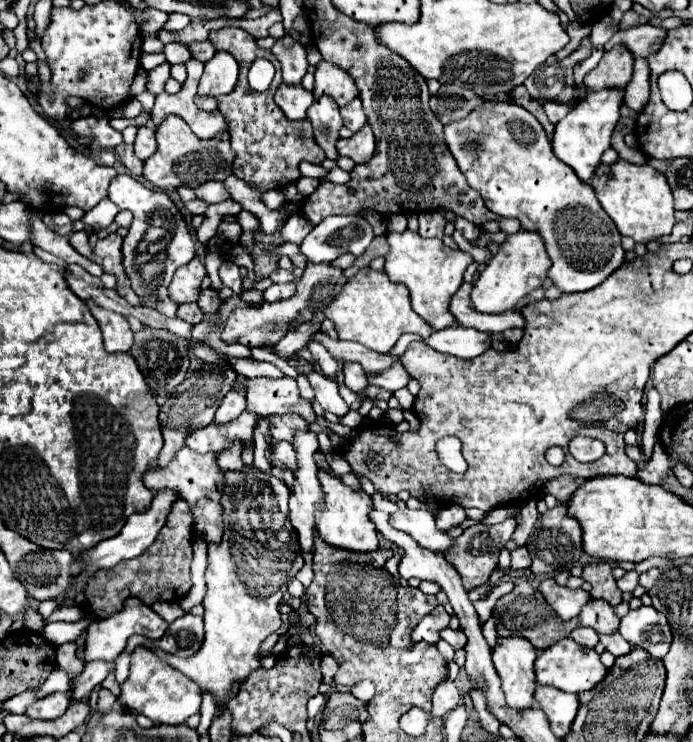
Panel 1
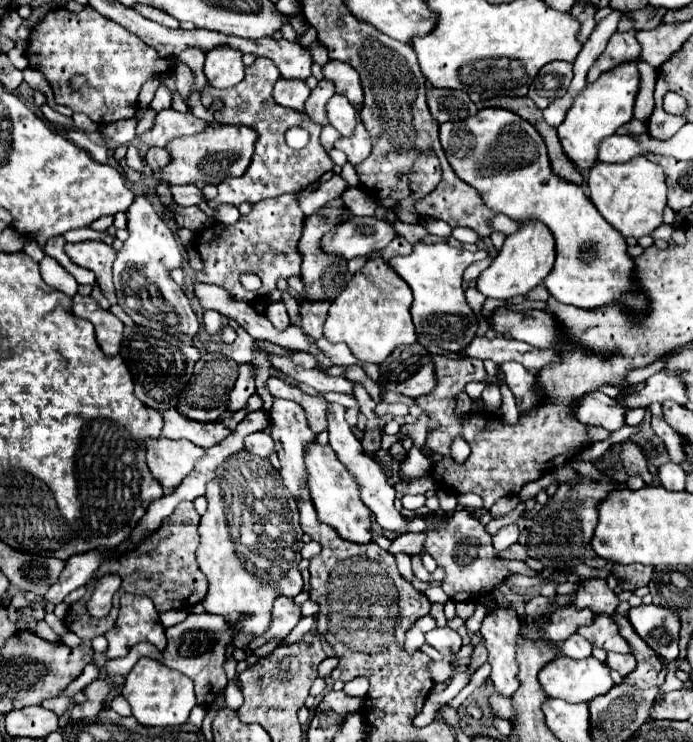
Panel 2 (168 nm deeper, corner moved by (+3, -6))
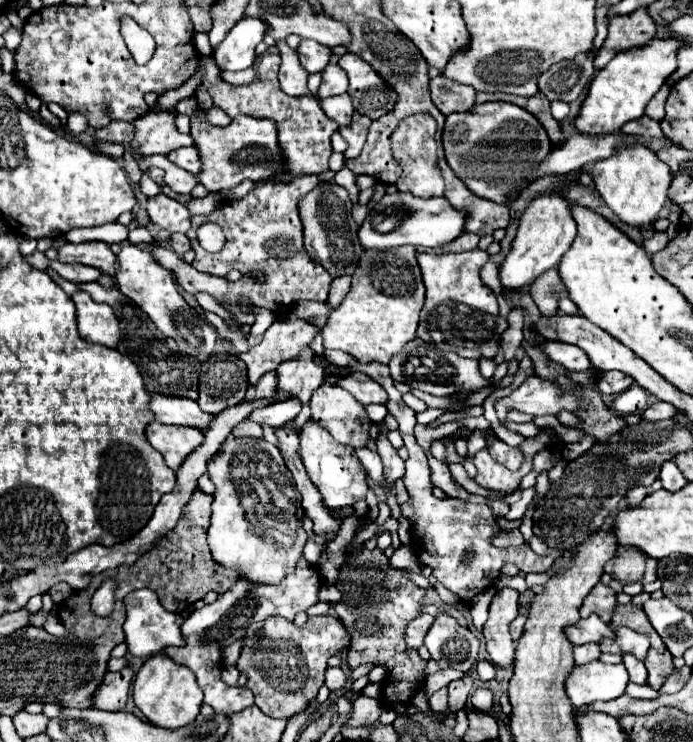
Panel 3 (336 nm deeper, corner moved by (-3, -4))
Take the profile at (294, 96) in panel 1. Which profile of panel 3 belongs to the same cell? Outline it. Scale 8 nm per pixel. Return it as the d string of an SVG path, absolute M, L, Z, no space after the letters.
M285 40L277 42L277 48L281 50L281 70L279 70L279 82L281 82L281 90L289 96L305 96L309 94L307 88L307 72L299 62L299 56L295 50L291 50L287 46Z

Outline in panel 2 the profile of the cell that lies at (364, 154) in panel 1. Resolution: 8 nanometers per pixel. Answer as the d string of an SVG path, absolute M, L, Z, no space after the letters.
M359 124L355 128L355 134L351 138L339 138L335 142L335 148L341 150L341 152L345 152L347 158L349 158L349 162L353 166L357 166L357 164L361 164L371 154L371 138L369 138L365 126Z

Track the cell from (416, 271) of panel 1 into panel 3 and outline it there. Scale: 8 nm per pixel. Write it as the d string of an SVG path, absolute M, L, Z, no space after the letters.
M475 248L461 254L419 254L417 260L427 288L417 336L435 348L457 352L463 358L493 360L499 352L501 334L509 328L509 322L499 314L495 292L485 286L479 276L489 260L489 252Z

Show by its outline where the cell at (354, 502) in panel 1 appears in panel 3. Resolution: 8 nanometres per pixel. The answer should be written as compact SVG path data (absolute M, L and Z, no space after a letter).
M305 422L305 426L301 428L299 434L299 456L307 468L307 474L311 478L311 482L319 488L323 500L327 506L331 508L341 508L347 504L355 504L357 500L365 498L367 494L367 480L365 480L365 470L361 466L361 462L357 460L357 456L353 454L355 448L339 444L329 430L325 430L323 426L319 426L317 422Z

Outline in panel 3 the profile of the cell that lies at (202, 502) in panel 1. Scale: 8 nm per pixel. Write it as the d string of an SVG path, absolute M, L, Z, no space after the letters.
M151 420L147 426L147 440L155 450L161 452L165 464L171 470L177 470L181 466L181 460L185 460L185 456L193 452L201 440L205 440L205 436L199 428L193 426L175 426Z

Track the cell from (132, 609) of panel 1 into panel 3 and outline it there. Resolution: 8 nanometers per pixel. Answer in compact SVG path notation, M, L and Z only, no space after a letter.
M135 590L129 596L125 596L125 606L127 606L127 620L123 624L123 630L125 630L125 636L127 636L125 642L127 642L129 652L133 656L145 658L145 656L159 654L167 646L185 646L185 640L183 640L183 634L181 634L181 624L183 624L185 618L181 614L167 612L159 604L155 592Z

